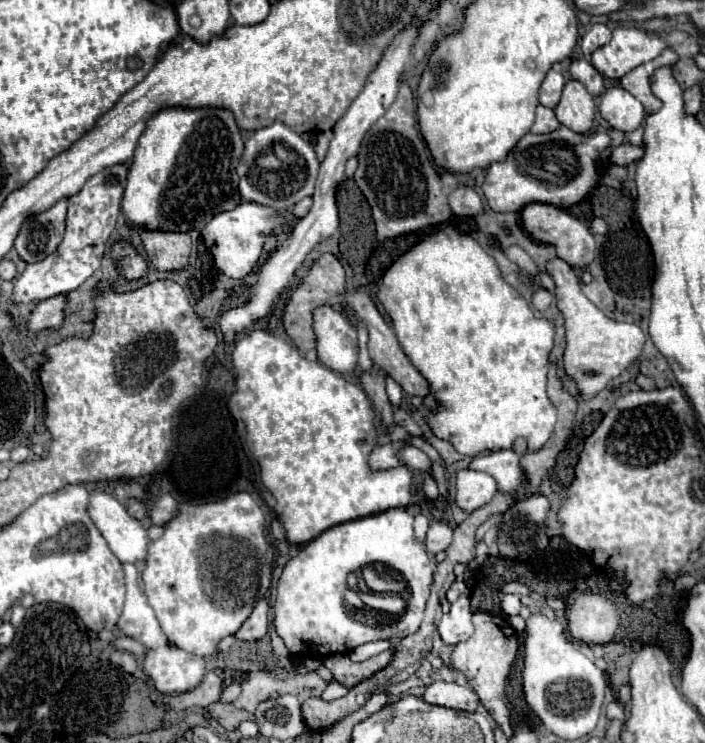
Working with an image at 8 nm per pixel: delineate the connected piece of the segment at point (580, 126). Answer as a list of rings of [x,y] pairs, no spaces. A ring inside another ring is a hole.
[[[568,80],[554,112],[560,124],[584,134],[592,128],[594,122],[594,98],[582,82]]]

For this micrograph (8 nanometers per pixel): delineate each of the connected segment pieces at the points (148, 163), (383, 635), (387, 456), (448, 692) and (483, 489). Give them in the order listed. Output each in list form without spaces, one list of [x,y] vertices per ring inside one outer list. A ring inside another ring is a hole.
[[[166,108],[154,114],[140,136],[134,160],[128,172],[128,182],[122,196],[122,216],[130,228],[162,230],[162,232],[190,232],[202,228],[220,212],[232,210],[240,204],[236,166],[244,150],[242,132],[230,110],[222,108]]]
[[[390,508],[380,514],[372,514],[372,516],[352,520],[352,522],[332,526],[332,528],[324,530],[312,542],[302,546],[298,556],[290,558],[288,564],[284,566],[284,572],[278,580],[278,596],[276,596],[276,604],[274,604],[276,632],[286,642],[286,646],[292,654],[298,654],[304,658],[318,658],[318,660],[322,660],[330,654],[352,652],[356,646],[366,644],[366,642],[392,640],[392,638],[404,638],[406,634],[414,634],[414,630],[418,630],[422,616],[424,616],[426,600],[428,600],[430,586],[432,586],[434,566],[436,566],[436,562],[424,550],[424,544],[414,538],[412,514],[408,514],[404,508]],[[368,564],[384,564],[404,576],[402,596],[398,594],[398,600],[404,602],[404,606],[402,606],[404,610],[400,610],[400,612],[386,610],[386,614],[368,610],[362,614],[360,610],[356,610],[352,606],[348,608],[348,604],[344,600],[344,594],[348,590],[348,574],[364,568]]]
[[[388,442],[388,446],[378,446],[370,456],[370,466],[374,466],[374,470],[386,470],[386,468],[398,466],[400,464],[398,450],[406,446],[408,442]]]
[[[454,682],[430,684],[422,698],[430,704],[438,704],[438,706],[454,708],[454,710],[464,710],[464,712],[474,712],[480,704],[478,694],[472,688],[464,688]]]
[[[460,470],[458,472],[458,490],[456,490],[456,506],[474,512],[488,504],[496,494],[496,482],[488,474],[476,470]]]

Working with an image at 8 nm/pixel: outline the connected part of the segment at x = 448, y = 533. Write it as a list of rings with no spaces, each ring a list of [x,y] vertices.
[[[432,522],[430,524],[430,530],[426,534],[426,550],[432,552],[432,554],[438,554],[442,550],[446,550],[452,542],[452,528],[444,522]]]

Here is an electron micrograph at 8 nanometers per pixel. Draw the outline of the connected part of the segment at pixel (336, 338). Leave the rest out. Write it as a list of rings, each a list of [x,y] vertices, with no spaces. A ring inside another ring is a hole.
[[[320,306],[314,312],[318,360],[340,374],[352,374],[358,364],[356,328],[334,308]]]

